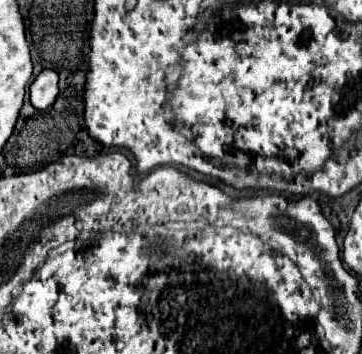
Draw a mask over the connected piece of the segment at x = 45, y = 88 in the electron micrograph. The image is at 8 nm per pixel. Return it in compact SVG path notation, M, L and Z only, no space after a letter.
M44 68L30 84L30 102L38 110L46 110L54 104L58 94L58 74Z

